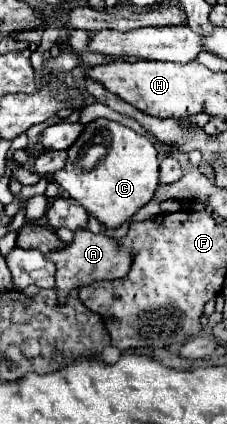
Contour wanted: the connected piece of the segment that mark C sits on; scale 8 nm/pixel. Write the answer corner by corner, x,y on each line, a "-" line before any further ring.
94,119
84,125
84,131
66,153
66,165
54,173
54,179
106,227
120,227
154,197
158,185
158,151
148,137
130,127
110,119

